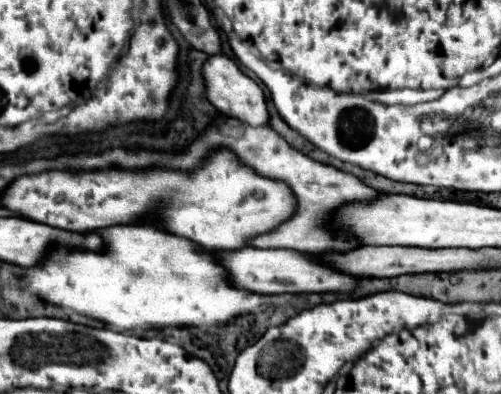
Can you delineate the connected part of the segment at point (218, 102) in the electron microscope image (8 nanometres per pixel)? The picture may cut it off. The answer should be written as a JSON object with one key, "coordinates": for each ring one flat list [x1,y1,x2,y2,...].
{"coordinates":[[210,55,202,65,202,79,204,79,208,101,220,113,232,115,250,125,266,125,268,123,268,111,266,111,266,101,264,101,262,89,258,87,258,83,254,83,250,77,246,77,230,57]]}

